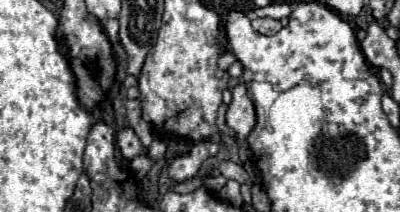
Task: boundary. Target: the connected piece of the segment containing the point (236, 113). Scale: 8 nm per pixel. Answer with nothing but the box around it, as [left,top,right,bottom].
[226,83,256,143]

